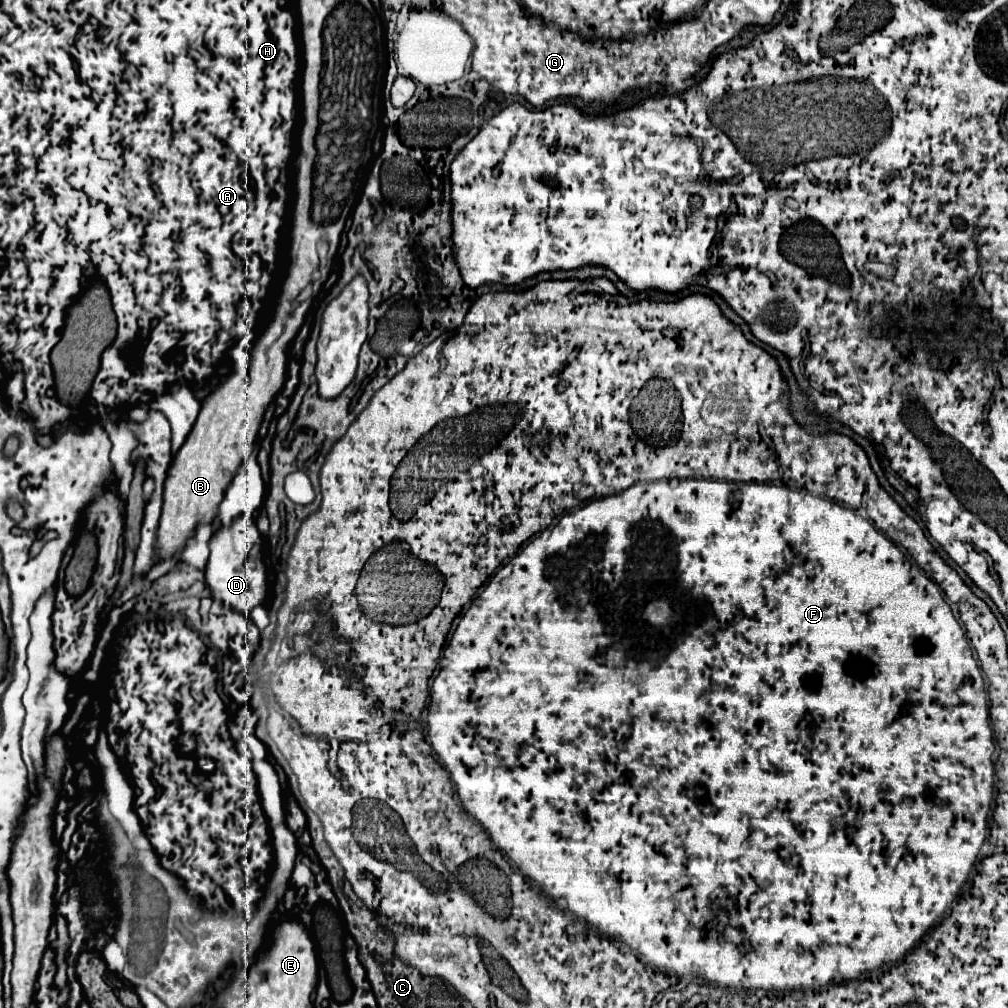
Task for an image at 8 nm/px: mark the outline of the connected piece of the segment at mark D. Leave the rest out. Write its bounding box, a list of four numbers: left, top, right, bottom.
[205,516,267,618]

